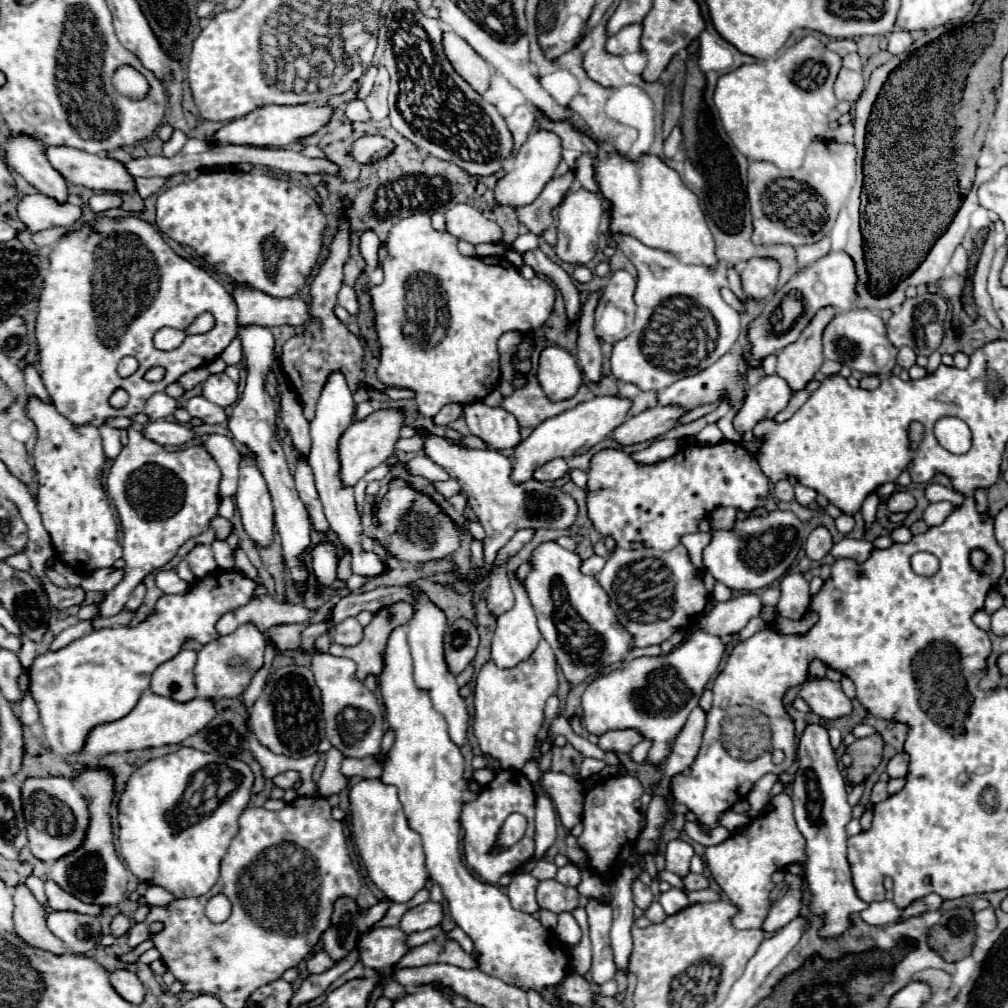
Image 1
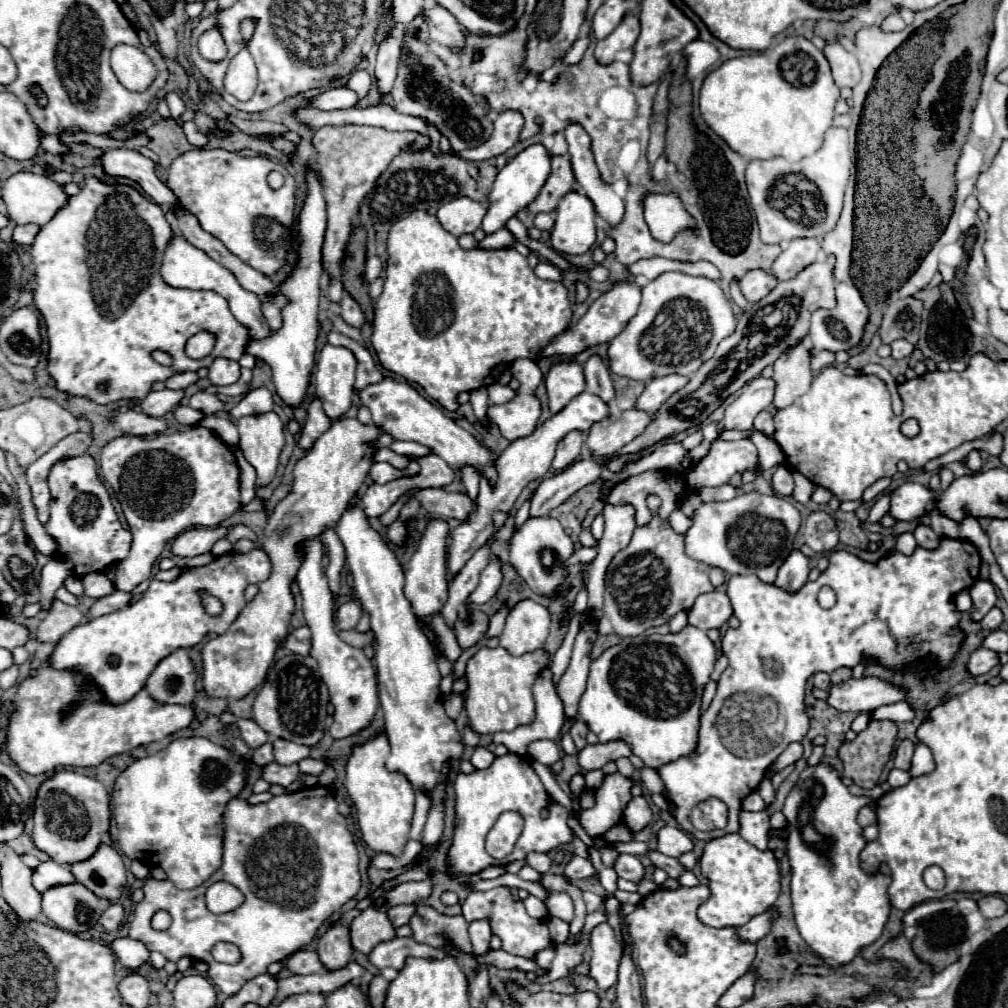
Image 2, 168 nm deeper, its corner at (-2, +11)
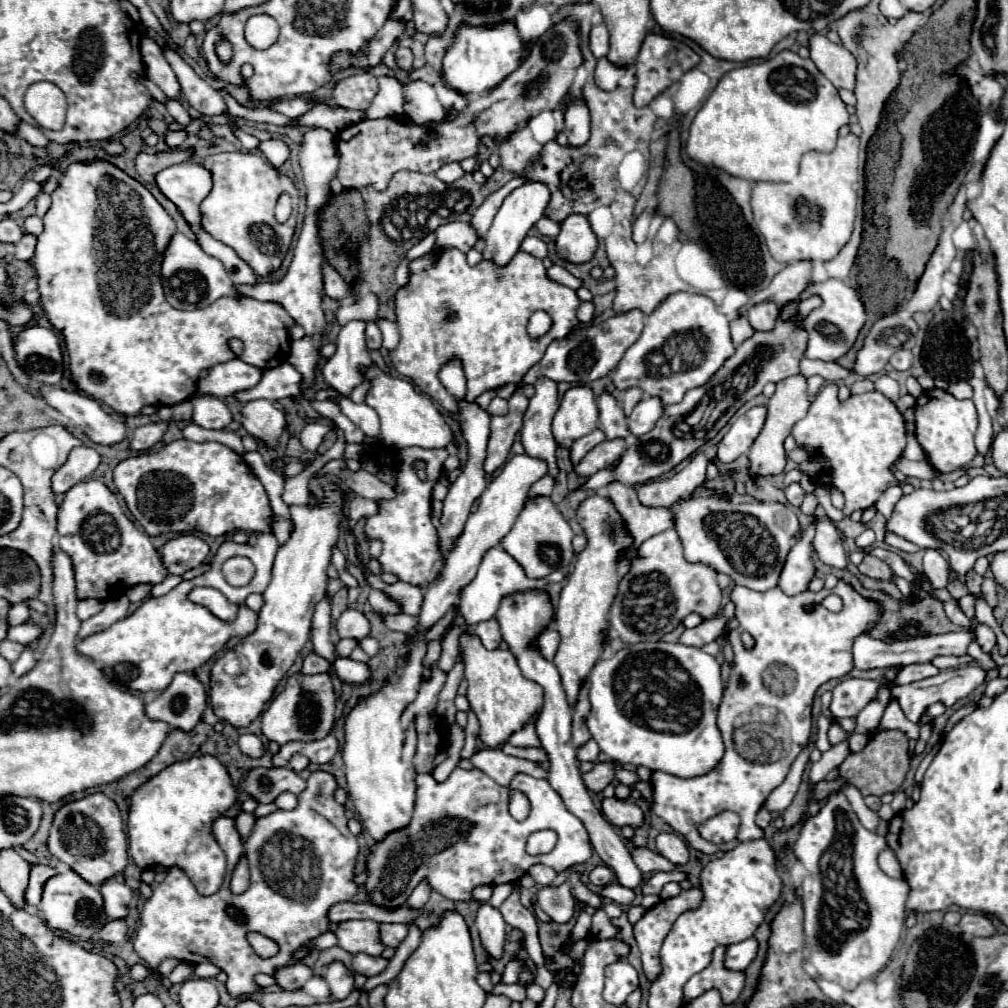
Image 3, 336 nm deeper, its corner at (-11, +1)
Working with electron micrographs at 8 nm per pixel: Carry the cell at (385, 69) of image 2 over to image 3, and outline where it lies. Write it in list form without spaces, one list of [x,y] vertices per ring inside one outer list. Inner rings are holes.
[[[398,47],[396,51],[396,65],[404,71],[410,71],[412,69],[412,51],[406,49],[406,47]]]

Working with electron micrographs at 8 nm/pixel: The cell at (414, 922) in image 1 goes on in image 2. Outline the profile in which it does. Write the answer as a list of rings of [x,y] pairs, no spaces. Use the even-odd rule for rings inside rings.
[[[395,905],[387,911],[387,917],[389,917],[391,925],[397,929],[401,925],[407,925],[409,919],[413,917],[413,913],[415,913],[415,905]]]

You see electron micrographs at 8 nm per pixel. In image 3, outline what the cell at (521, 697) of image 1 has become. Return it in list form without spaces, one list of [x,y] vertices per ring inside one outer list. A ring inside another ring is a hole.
[[[462,635],[460,637],[460,649],[464,649],[464,677],[468,681],[468,701],[470,701],[470,707],[474,709],[478,721],[480,721],[480,739],[488,745],[488,747],[502,747],[508,737],[516,731],[520,731],[524,725],[530,723],[530,719],[542,709],[542,703],[544,703],[544,691],[538,683],[526,679],[518,667],[518,661],[516,657],[510,653],[510,651],[502,651],[502,649],[494,649],[494,651],[488,651],[482,647],[480,639],[476,635]]]

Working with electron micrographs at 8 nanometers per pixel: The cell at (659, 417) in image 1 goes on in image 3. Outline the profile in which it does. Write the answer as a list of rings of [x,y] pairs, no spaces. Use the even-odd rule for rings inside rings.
[[[622,437],[606,439],[600,445],[596,445],[592,451],[588,451],[588,455],[578,463],[578,467],[574,467],[574,471],[582,477],[590,477],[596,471],[616,463],[624,451],[626,451],[626,443]]]

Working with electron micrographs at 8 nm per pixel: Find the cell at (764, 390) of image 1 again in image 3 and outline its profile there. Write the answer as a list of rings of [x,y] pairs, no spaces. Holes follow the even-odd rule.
[[[752,407],[748,413],[740,415],[730,431],[724,435],[724,439],[718,443],[718,455],[716,459],[720,463],[730,463],[738,459],[742,453],[748,453],[752,443],[756,441],[758,433],[762,431],[766,421],[766,407]]]

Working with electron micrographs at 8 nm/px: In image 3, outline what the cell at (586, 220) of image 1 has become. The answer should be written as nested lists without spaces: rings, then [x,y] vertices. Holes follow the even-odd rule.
[[[570,215],[562,221],[560,235],[556,237],[558,257],[570,263],[586,263],[598,249],[598,237],[594,235],[586,215]]]

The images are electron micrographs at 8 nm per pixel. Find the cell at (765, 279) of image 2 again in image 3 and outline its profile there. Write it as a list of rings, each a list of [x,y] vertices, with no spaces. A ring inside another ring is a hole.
[[[762,301],[762,303],[756,303],[748,309],[748,321],[754,329],[758,331],[768,331],[770,327],[774,327],[774,321],[780,313],[780,307],[772,301]]]

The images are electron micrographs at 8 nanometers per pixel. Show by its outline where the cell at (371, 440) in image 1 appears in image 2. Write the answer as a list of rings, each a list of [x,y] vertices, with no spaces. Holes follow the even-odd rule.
[[[337,419],[331,423],[329,431],[325,431],[313,445],[313,449],[297,461],[295,469],[293,469],[293,487],[287,493],[285,499],[281,499],[277,503],[277,507],[273,509],[273,515],[267,521],[267,527],[263,531],[263,539],[261,539],[261,549],[267,553],[269,561],[271,561],[271,575],[267,581],[261,581],[259,593],[253,597],[253,601],[247,603],[247,607],[241,611],[241,615],[231,623],[231,627],[223,633],[217,635],[215,639],[207,641],[201,657],[203,657],[203,689],[207,695],[211,697],[223,697],[223,699],[243,699],[245,695],[249,695],[253,689],[257,689],[263,681],[265,675],[269,671],[269,665],[275,659],[275,651],[279,647],[279,643],[287,637],[289,631],[289,621],[295,613],[295,597],[291,593],[291,583],[297,577],[297,571],[301,567],[303,561],[303,551],[301,545],[305,541],[313,541],[319,539],[319,535],[325,529],[333,529],[337,525],[337,521],[341,519],[343,511],[347,509],[349,499],[355,495],[355,491],[361,487],[365,475],[369,473],[371,467],[371,455],[375,453],[375,449],[371,447],[371,441],[377,439],[381,435],[381,431],[375,425],[361,425],[357,419]]]

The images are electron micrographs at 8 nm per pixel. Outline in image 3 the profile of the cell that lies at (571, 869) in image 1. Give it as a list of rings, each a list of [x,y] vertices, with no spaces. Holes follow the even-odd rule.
[[[600,865],[600,867],[594,867],[592,871],[590,871],[590,875],[588,875],[588,881],[592,883],[592,885],[608,885],[610,881],[614,879],[614,873],[606,867],[606,865]]]

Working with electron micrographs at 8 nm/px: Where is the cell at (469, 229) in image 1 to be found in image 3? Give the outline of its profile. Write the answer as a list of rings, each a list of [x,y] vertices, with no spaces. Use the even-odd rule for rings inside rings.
[[[452,221],[436,229],[436,247],[456,247],[462,253],[468,253],[470,247],[476,245],[476,241],[476,229],[464,221]]]

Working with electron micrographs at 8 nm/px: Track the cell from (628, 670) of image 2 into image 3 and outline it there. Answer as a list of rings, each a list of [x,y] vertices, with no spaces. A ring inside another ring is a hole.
[[[664,641],[636,643],[594,665],[590,673],[592,711],[586,725],[598,747],[616,763],[644,765],[652,771],[664,771],[676,777],[704,775],[714,769],[724,755],[722,737],[716,727],[716,711],[722,693],[720,663],[704,649]]]

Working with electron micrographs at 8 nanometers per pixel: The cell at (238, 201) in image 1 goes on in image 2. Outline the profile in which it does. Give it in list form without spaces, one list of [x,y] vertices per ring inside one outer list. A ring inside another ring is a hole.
[[[191,149],[173,161],[169,185],[179,197],[181,207],[193,213],[199,219],[201,227],[219,241],[223,241],[223,245],[241,261],[245,261],[247,265],[265,275],[273,275],[279,267],[283,267],[287,251],[291,247],[291,225],[295,219],[295,191],[297,191],[295,179],[283,165],[273,163],[267,157],[241,157],[239,153],[231,153],[225,149]],[[273,169],[285,175],[285,185],[277,191],[273,191],[267,185],[267,175]]]

